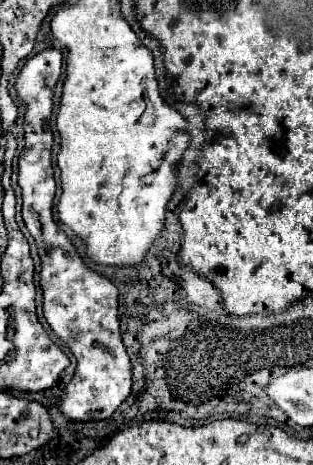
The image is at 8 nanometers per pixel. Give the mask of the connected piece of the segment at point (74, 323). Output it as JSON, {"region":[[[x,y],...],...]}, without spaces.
{"region":[[[43,50],[31,56],[17,76],[17,96],[27,104],[25,146],[19,156],[19,186],[23,192],[23,222],[41,246],[41,288],[43,314],[51,330],[67,344],[77,358],[77,368],[61,392],[61,414],[75,422],[109,418],[131,392],[131,362],[119,336],[117,286],[91,270],[77,254],[69,236],[53,220],[55,178],[51,166],[53,132],[49,118],[53,112],[53,88],[61,76],[63,56],[59,50]]]}

